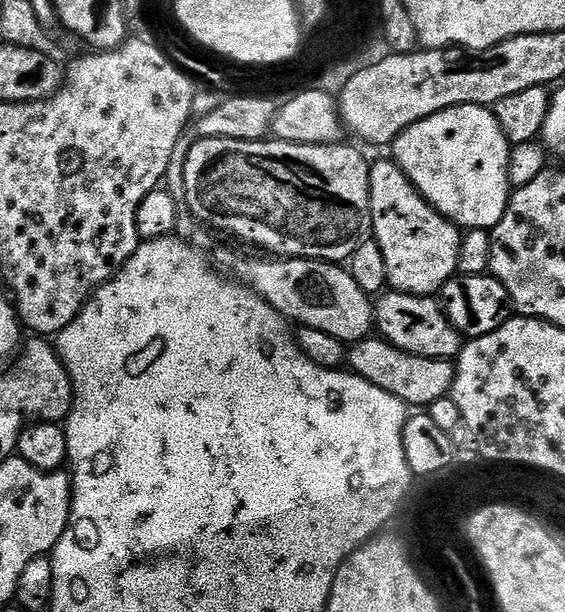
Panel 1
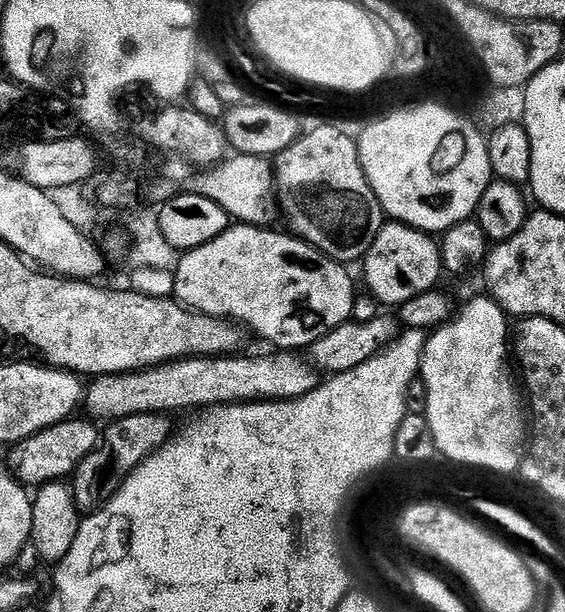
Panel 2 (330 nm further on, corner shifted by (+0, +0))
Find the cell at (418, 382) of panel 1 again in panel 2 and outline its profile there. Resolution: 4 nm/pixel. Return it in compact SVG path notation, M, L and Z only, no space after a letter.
M288 350L275 354L277 356L225 354L215 358L180 358L137 373L97 377L87 389L84 406L91 417L111 422L136 413L173 414L186 408L207 410L226 404L297 400L320 387L321 373L301 355Z

